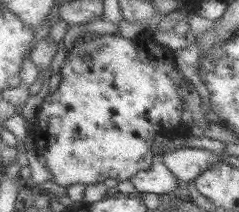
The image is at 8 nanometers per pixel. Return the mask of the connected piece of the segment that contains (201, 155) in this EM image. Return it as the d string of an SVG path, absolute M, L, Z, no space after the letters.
M184 147L160 155L163 164L178 183L194 182L212 164L221 160L222 154L206 149Z

